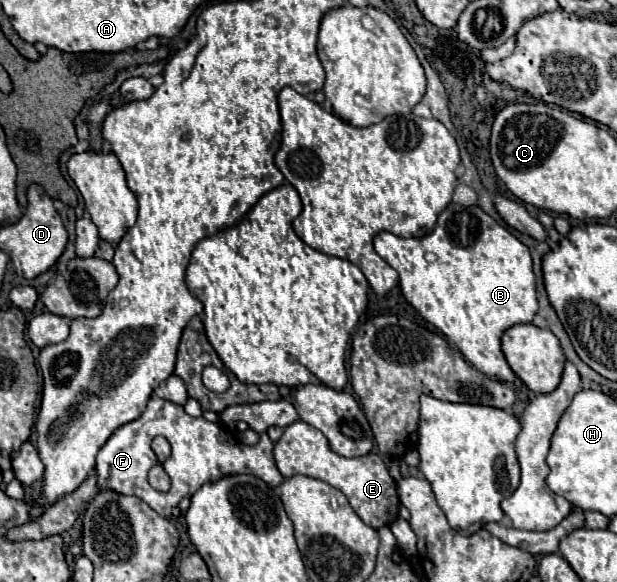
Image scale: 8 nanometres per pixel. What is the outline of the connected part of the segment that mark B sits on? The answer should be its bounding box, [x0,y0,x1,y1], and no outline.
[374,203,538,381]

